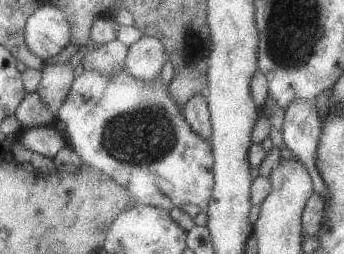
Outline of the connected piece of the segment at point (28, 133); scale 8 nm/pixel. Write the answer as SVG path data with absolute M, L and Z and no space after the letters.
M53 123L21 131L23 136L21 136L19 144L25 150L31 150L45 158L53 158L57 151L66 144L61 138L61 134L54 128Z

